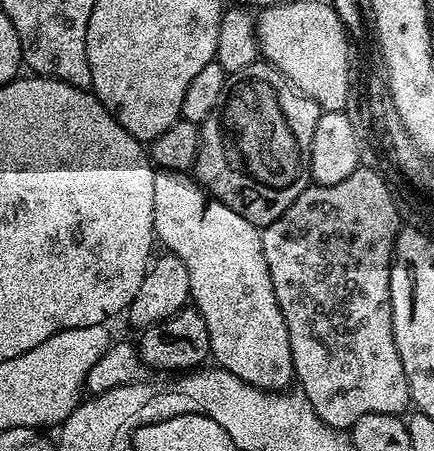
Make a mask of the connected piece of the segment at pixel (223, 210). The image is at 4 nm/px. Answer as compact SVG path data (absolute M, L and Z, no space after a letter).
M157 169L152 228L159 245L161 242L167 253L176 254L190 272L190 302L206 320L215 365L221 370L229 370L238 376L238 380L259 390L287 391L294 382L290 336L282 308L278 308L276 303L274 284L270 280L270 268L266 264L258 227L213 198L191 173Z

